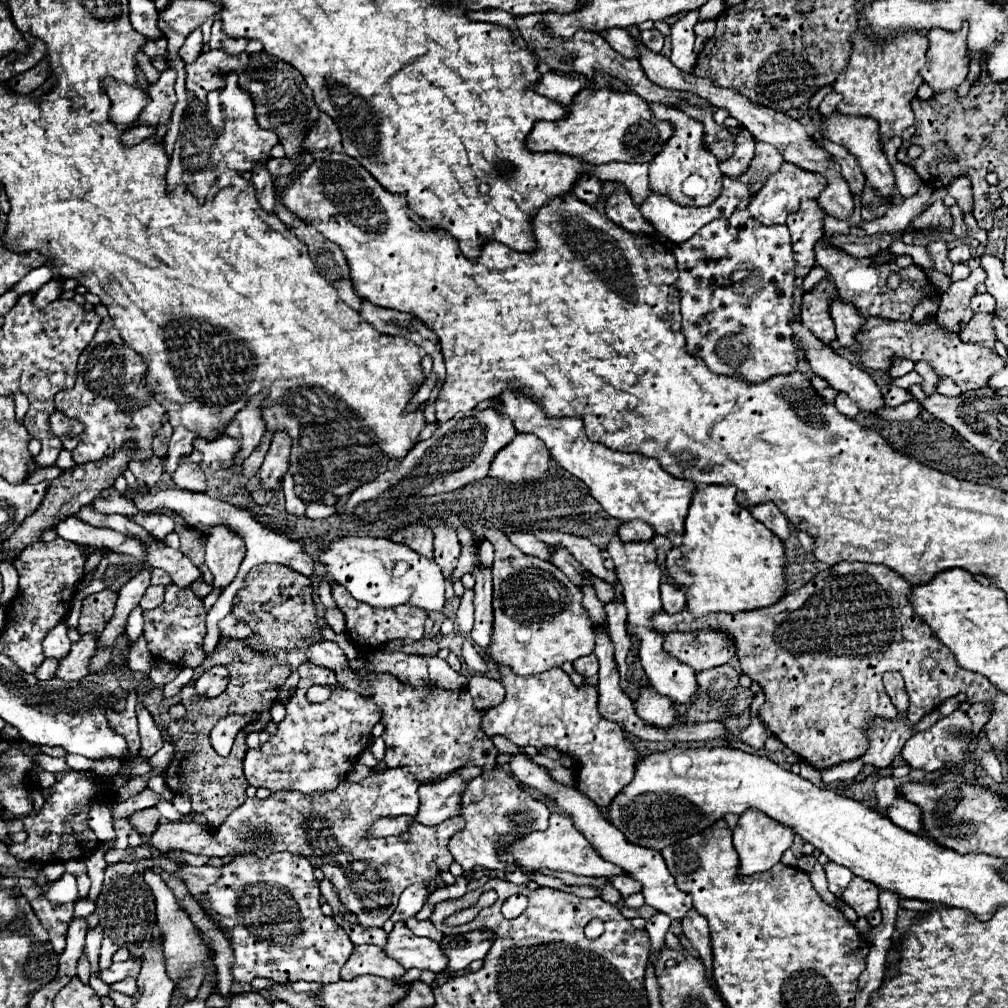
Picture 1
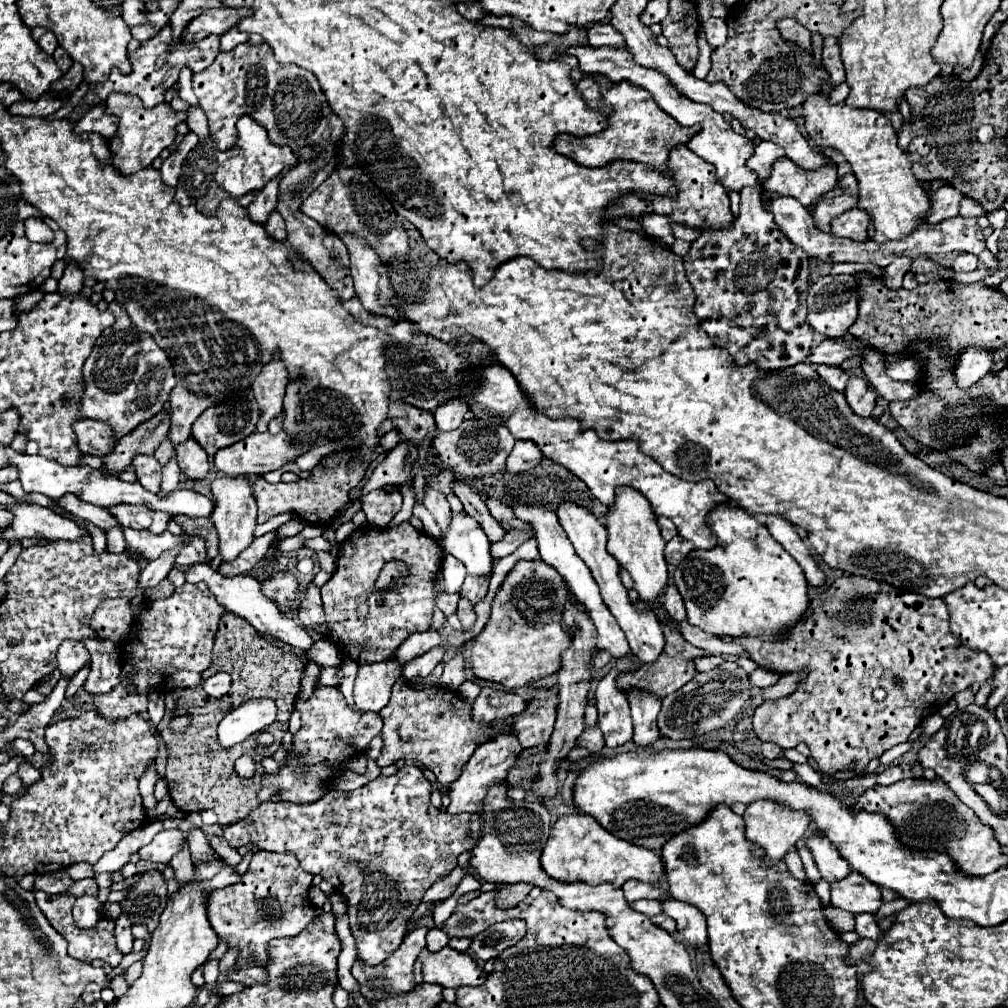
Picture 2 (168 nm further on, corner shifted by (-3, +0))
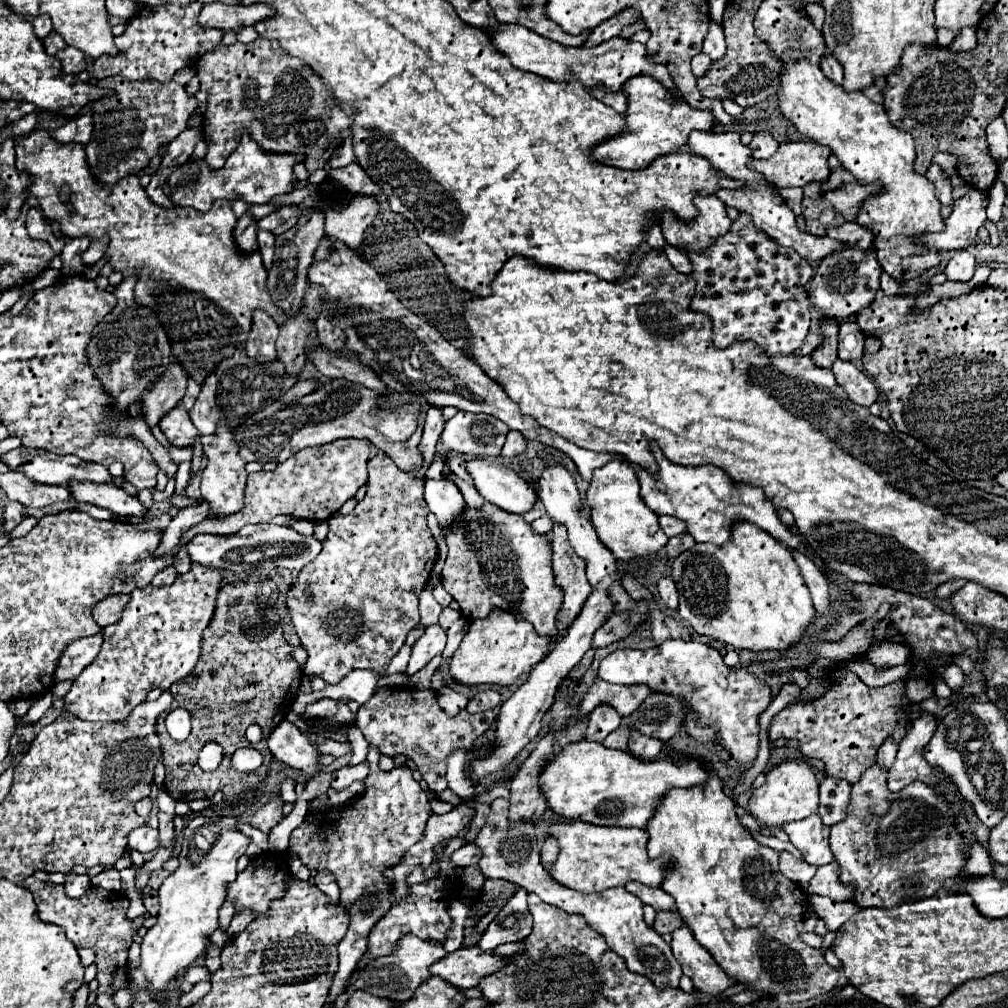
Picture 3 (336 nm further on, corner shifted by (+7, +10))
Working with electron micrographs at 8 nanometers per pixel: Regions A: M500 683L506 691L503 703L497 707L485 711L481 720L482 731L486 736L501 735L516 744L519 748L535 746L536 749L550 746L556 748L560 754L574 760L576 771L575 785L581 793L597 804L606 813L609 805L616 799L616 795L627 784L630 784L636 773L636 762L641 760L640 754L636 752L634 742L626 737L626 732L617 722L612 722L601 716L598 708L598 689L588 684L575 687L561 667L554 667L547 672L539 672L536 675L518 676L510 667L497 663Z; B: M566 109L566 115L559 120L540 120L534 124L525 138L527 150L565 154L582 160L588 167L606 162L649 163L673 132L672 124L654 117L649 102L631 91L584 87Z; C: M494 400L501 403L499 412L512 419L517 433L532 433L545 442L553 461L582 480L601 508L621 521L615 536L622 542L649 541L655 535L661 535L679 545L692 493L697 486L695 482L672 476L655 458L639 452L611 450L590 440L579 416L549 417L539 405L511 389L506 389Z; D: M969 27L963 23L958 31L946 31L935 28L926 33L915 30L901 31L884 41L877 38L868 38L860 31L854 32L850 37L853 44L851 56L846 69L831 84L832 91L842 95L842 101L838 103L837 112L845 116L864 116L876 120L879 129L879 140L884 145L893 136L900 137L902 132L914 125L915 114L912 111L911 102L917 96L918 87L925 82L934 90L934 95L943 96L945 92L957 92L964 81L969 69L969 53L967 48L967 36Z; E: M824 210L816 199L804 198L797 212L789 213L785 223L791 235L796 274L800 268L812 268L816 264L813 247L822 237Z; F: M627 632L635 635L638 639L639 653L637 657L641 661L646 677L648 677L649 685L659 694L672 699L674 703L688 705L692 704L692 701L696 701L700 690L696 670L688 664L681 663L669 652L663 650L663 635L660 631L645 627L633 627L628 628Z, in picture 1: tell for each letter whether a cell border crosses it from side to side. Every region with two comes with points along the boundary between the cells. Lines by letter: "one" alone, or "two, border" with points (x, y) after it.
A: one
B: one
C: two, border (621, 523), (639, 518), (645, 521), (655, 534)
D: two, border (926, 33), (928, 40), (925, 51), (926, 60), (918, 72), (923, 81)
E: one
F: one

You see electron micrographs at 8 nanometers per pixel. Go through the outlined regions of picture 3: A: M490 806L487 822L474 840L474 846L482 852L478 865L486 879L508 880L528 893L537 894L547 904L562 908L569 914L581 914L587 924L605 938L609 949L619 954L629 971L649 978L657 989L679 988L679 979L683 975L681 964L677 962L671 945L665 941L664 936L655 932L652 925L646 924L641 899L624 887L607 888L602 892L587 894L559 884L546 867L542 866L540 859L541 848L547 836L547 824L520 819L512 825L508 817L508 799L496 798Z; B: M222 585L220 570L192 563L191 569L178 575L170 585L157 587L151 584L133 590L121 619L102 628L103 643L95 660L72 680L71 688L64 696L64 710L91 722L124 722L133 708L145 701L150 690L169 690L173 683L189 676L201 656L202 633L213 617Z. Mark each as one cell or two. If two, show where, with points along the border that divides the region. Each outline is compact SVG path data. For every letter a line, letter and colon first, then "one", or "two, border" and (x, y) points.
A: one
B: one

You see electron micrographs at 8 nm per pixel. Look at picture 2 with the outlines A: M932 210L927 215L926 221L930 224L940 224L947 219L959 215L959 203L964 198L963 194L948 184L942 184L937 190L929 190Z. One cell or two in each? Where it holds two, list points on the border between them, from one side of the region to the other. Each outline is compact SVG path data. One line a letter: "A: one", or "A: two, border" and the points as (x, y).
A: one

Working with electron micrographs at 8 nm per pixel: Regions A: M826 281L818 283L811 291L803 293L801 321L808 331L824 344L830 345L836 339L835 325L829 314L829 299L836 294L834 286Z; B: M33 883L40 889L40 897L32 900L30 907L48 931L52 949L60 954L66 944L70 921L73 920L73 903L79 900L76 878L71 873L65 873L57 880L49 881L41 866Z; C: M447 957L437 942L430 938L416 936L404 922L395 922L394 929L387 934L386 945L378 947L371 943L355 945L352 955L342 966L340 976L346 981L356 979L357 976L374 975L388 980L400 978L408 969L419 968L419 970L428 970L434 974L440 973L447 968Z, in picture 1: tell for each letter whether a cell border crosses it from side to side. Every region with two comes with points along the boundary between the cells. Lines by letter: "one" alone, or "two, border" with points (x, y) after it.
A: one
B: two, border (40, 896), (45, 897), (54, 906), (72, 903)
C: two, border (383, 947), (382, 950), (393, 957), (406, 970)

